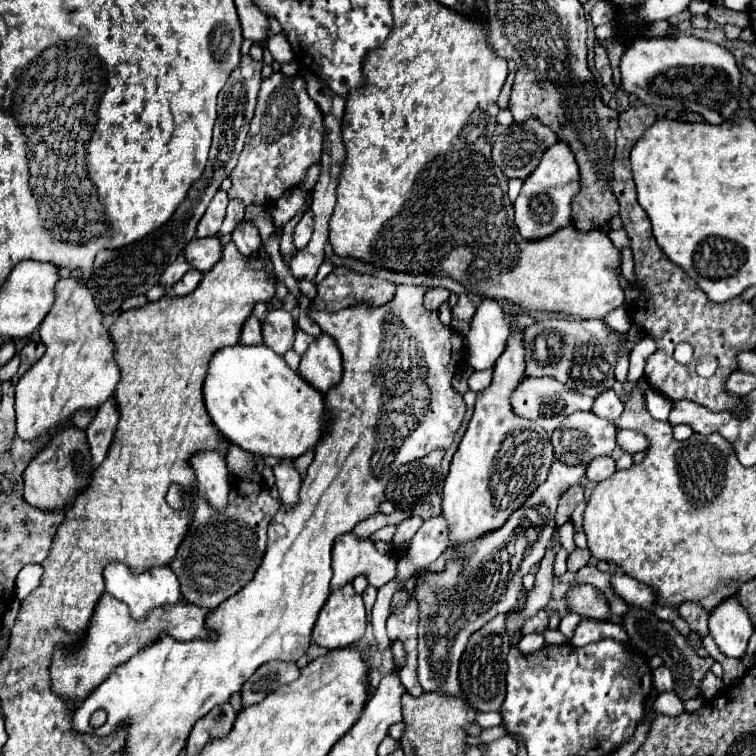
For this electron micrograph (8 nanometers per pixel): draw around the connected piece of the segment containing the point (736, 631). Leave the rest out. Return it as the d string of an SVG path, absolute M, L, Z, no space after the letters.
M728 598L728 602L722 602L718 610L710 614L708 628L720 652L728 658L742 658L754 632L748 612L736 598Z

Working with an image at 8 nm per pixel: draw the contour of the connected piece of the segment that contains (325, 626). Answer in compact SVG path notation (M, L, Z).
M346 584L334 590L320 610L312 630L312 642L328 650L348 648L364 636L366 626L368 620L362 596L356 594L352 584Z

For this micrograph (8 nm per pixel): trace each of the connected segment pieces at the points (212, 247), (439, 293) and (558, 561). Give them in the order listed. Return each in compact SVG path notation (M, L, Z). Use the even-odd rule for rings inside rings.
M208 236L202 240L196 238L184 250L186 262L190 262L190 266L200 272L208 272L220 260L220 256L222 256L222 244L216 236Z
M434 288L434 290L428 290L428 292L426 292L424 306L426 306L426 310L430 310L430 312L440 312L442 304L448 302L448 298L450 298L450 294L448 294L446 290Z
M560 544L560 548L558 548L558 554L556 554L556 558L554 558L554 574L556 576L560 576L566 572L566 560L568 560L568 552L562 548L562 544Z

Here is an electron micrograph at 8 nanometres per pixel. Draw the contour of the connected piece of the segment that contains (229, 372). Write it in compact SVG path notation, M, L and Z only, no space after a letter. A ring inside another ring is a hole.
M264 344L258 346L230 346L218 350L212 356L206 378L204 378L204 402L210 414L210 420L218 430L242 450L254 456L274 456L274 458L298 458L306 450L312 450L324 434L324 396L314 390L308 382L304 382L298 372L290 370L288 364L280 354L266 348Z

